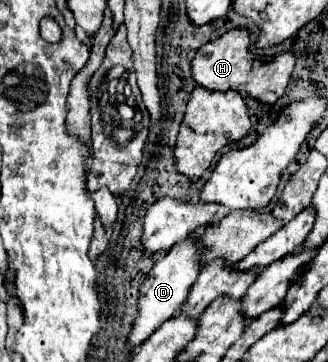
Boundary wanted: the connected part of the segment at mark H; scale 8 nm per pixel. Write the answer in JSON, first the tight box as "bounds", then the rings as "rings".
{"bounds":[193,27,295,105],"rings":[[[233,27],[221,37],[205,43],[193,57],[193,79],[197,81],[197,85],[215,91],[235,89],[241,93],[249,93],[263,103],[273,105],[287,89],[287,83],[295,69],[295,53],[283,51],[275,55],[271,61],[263,63],[255,59],[249,45],[251,45],[251,33],[245,27]]]}

